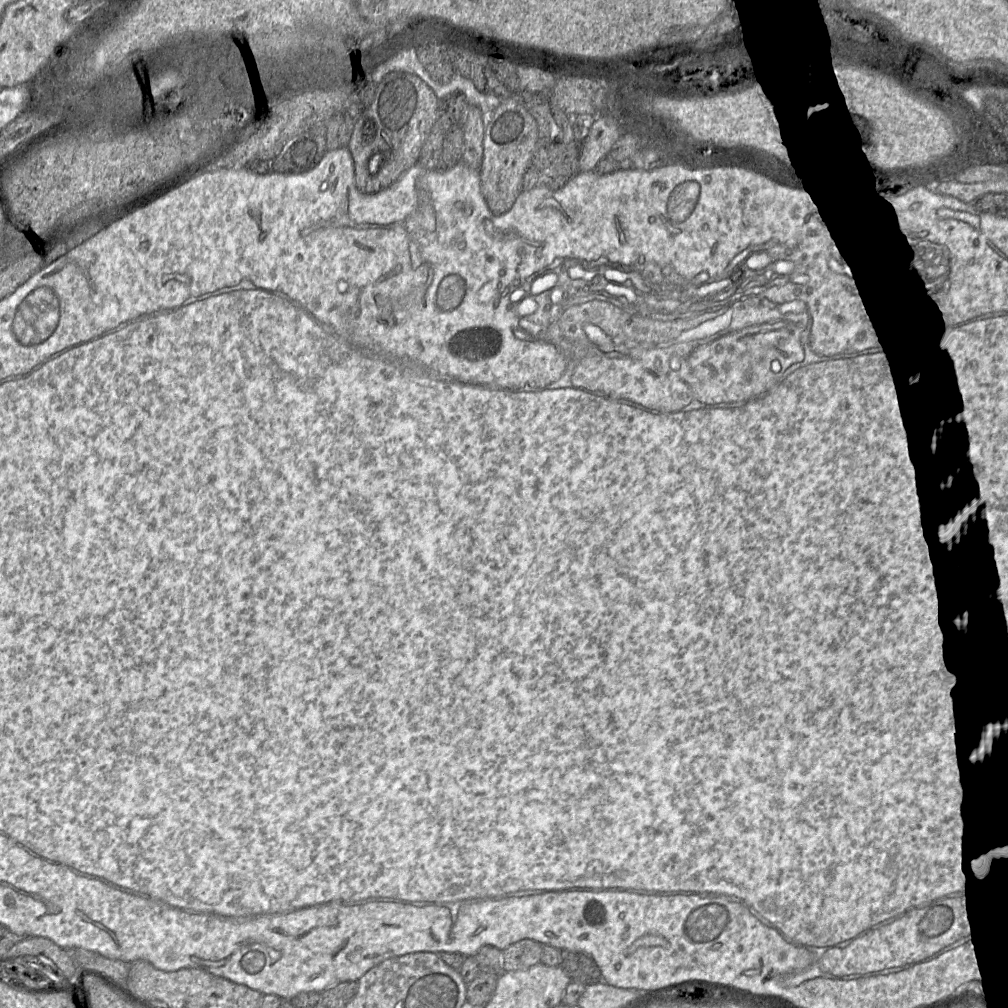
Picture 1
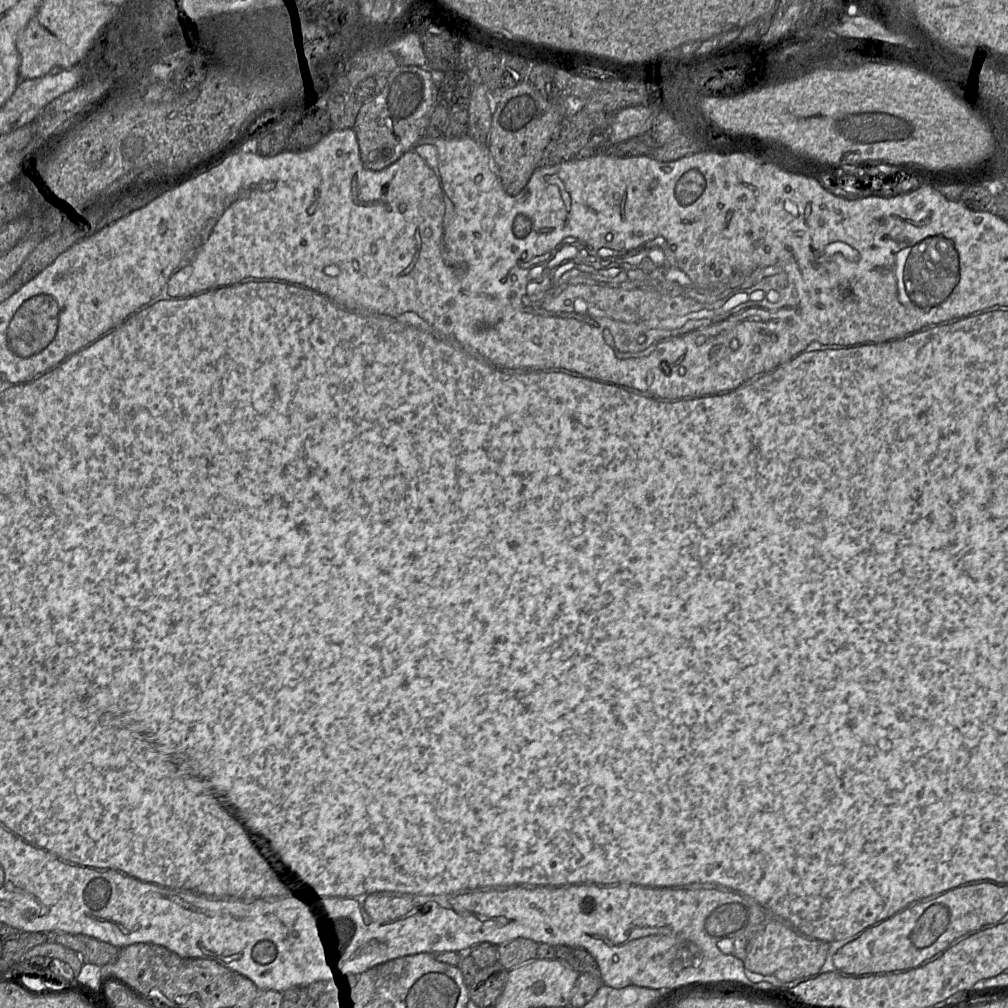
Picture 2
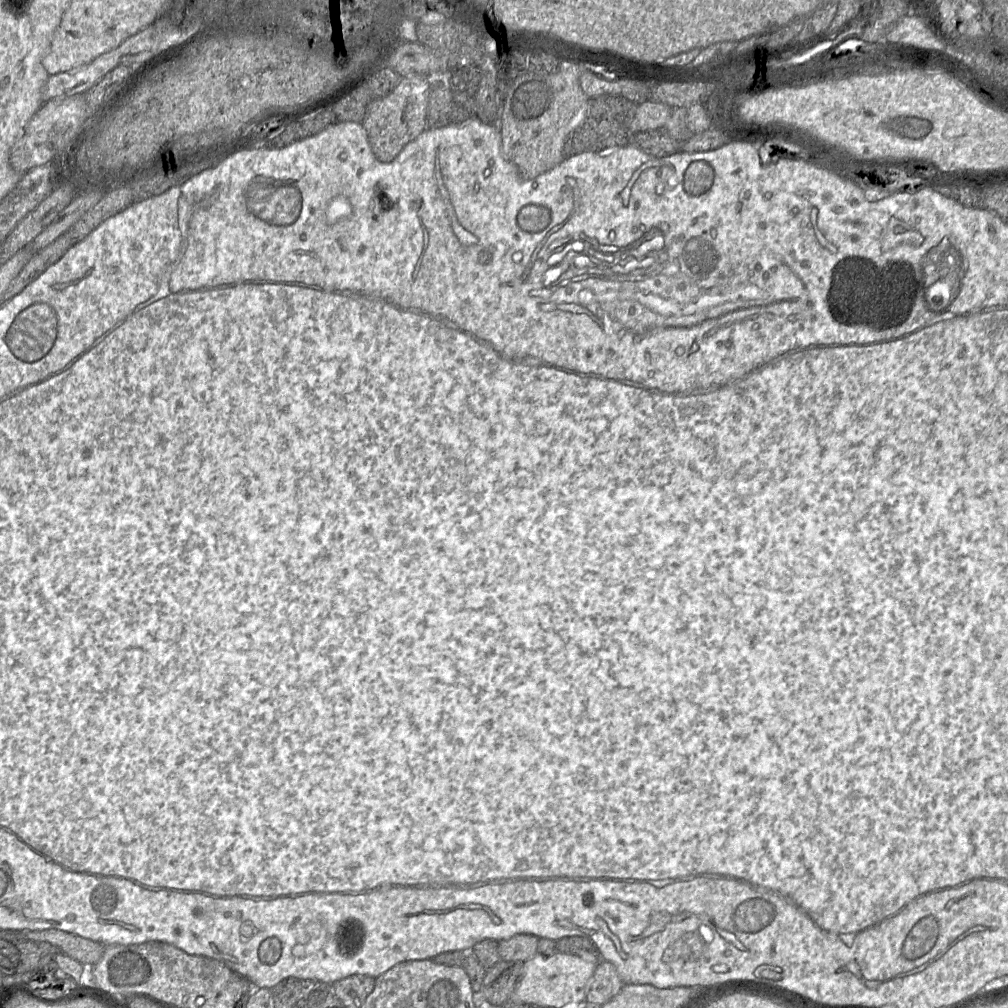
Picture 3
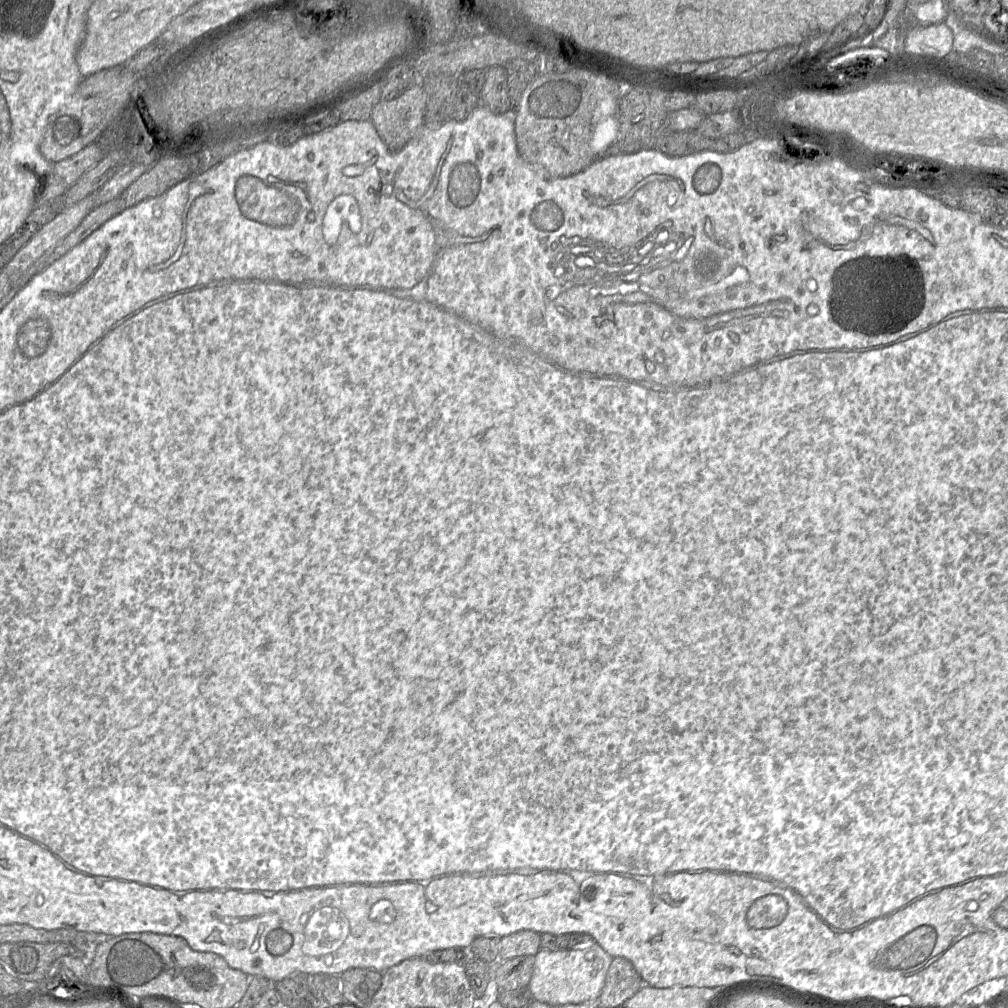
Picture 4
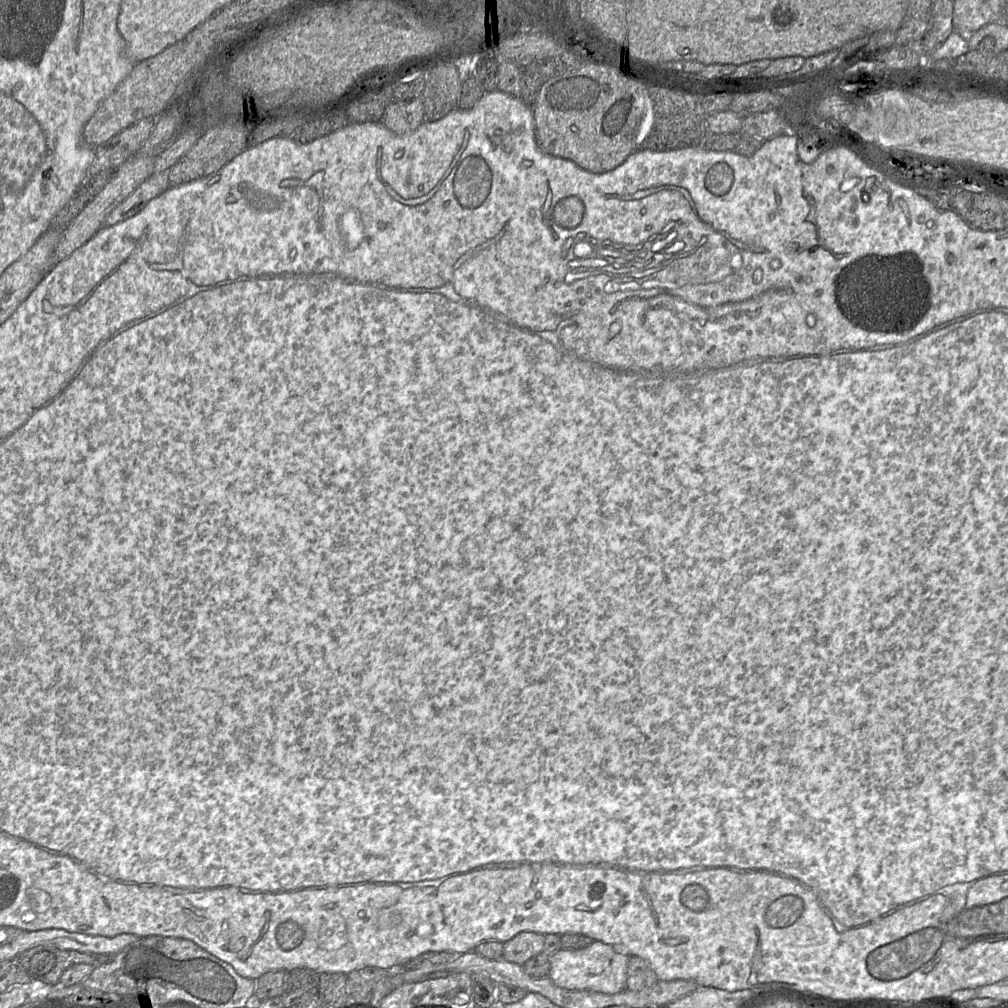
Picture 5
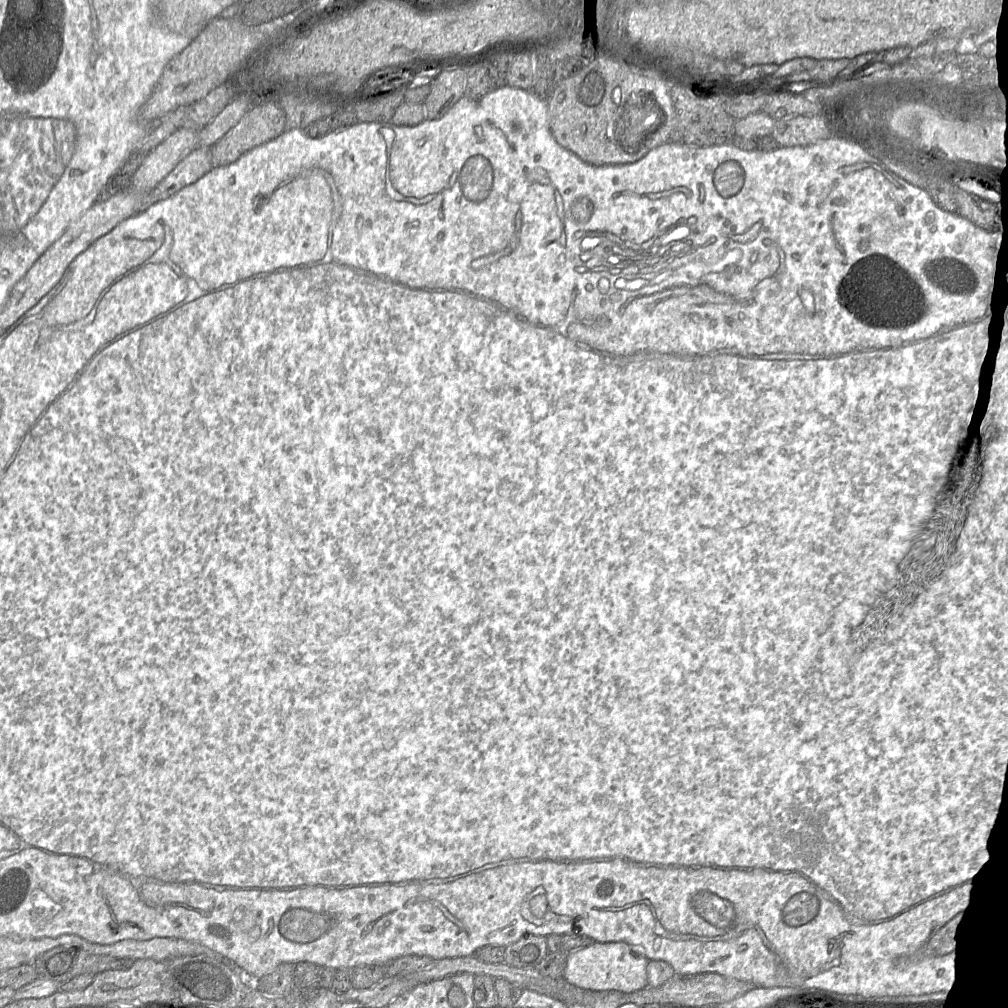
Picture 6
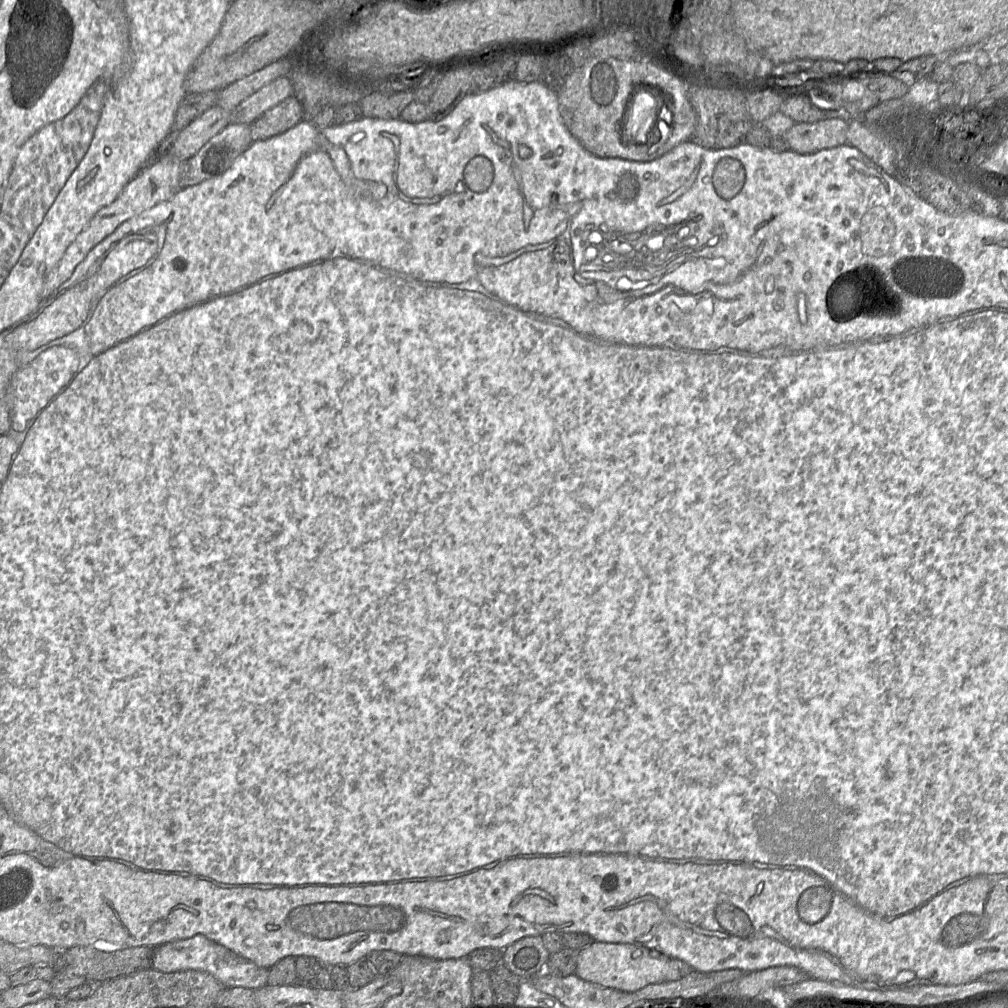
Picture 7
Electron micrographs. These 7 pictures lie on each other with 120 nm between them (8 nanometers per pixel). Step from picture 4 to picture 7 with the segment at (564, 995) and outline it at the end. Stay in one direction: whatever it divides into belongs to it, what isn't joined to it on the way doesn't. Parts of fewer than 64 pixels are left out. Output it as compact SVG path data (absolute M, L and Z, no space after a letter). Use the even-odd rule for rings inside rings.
M593 941L589 946L579 950L578 964L574 974L584 981L598 984L602 987L625 992L634 992L649 984L666 981L668 960L670 959L675 958L668 958L655 949L648 949L643 946Z

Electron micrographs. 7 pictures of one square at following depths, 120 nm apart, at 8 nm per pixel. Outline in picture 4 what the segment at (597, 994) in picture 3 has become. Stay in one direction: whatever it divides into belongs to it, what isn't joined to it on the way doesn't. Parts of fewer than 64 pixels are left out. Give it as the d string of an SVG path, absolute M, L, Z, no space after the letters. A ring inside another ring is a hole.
M614 957L606 975L599 1004L612 1006L623 1004L644 985L633 964L622 957Z

